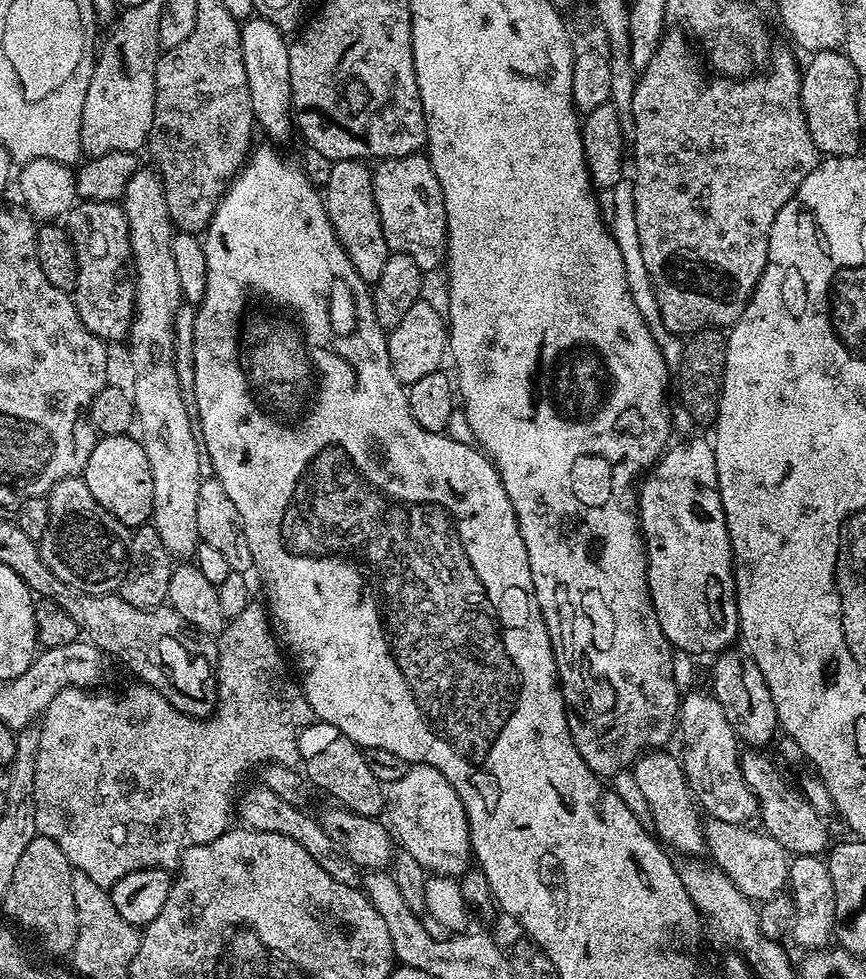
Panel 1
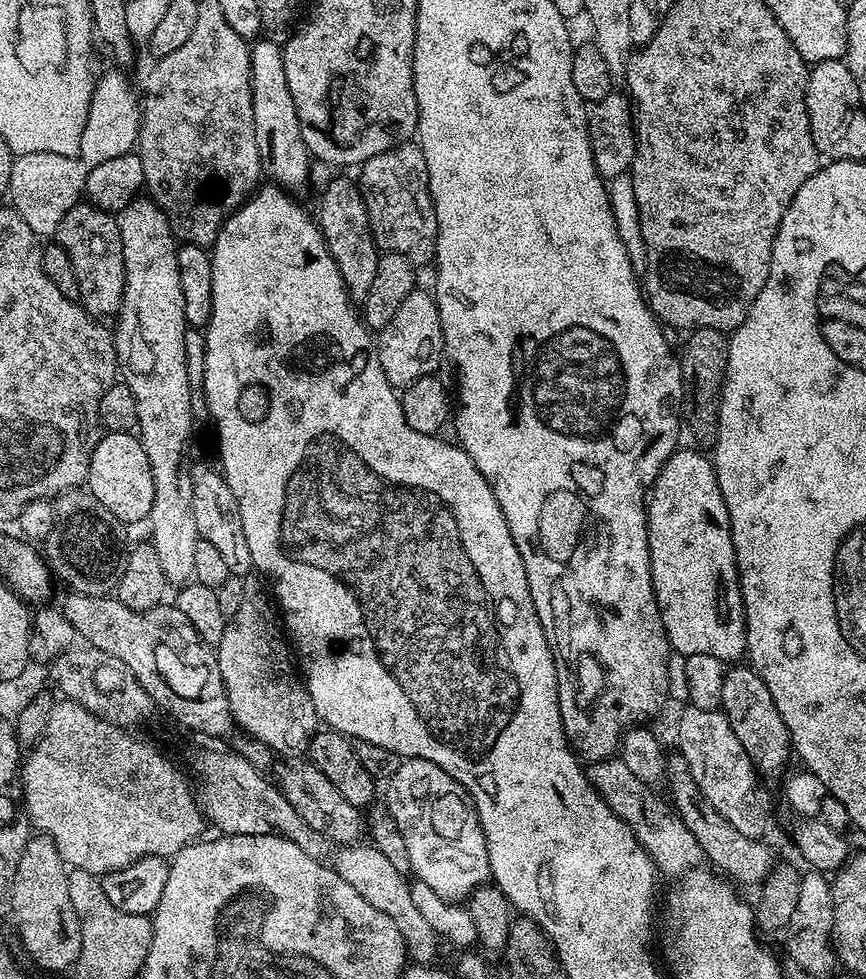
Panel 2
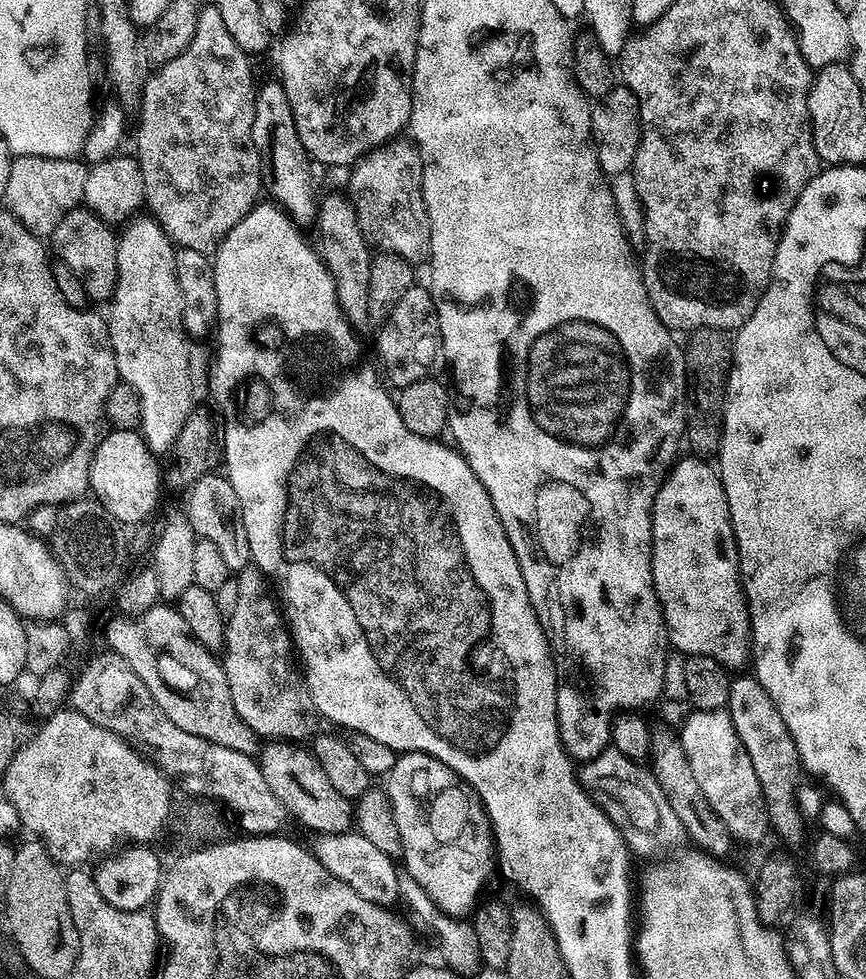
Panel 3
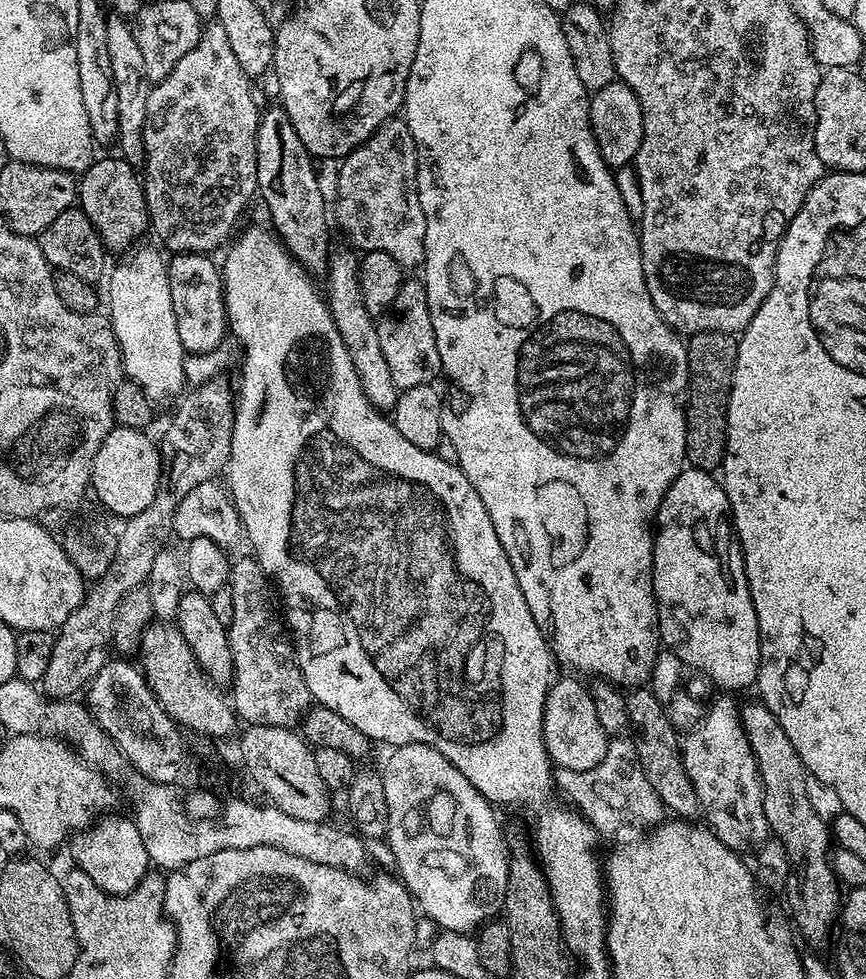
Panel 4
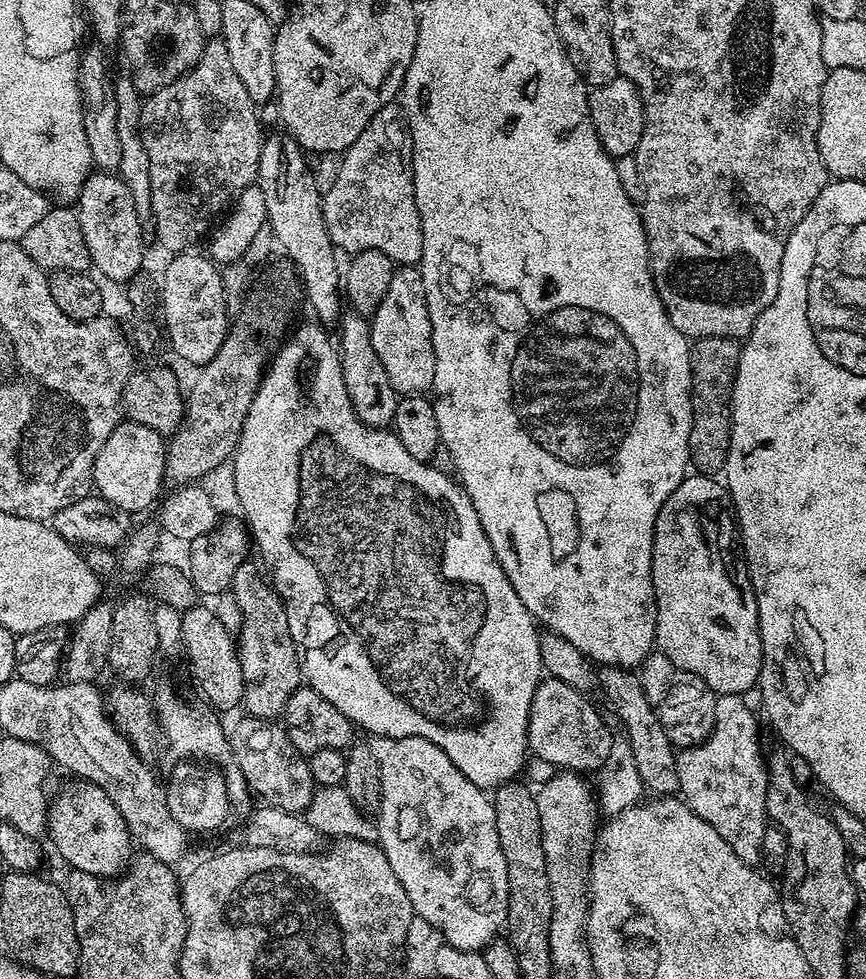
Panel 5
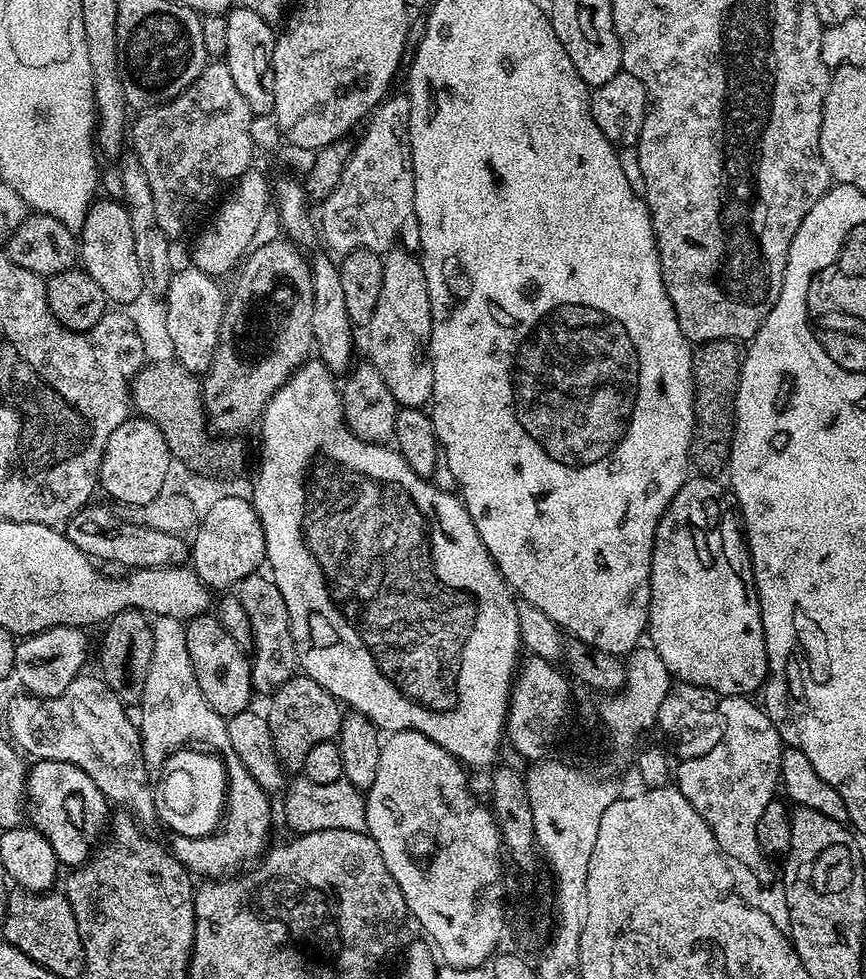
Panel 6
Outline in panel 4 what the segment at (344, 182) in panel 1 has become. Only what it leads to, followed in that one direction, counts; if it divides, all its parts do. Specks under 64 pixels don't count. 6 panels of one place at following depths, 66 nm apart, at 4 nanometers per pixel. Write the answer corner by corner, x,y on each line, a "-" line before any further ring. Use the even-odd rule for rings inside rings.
333,251
328,258
328,309
332,311
334,326
338,326
338,334
342,334
342,342
346,342
350,362
354,362
354,370
360,375
366,398
379,412
388,414
396,405
398,390
394,386
394,378
390,378
390,366
386,366
386,358
382,354
382,342
378,342
377,321
366,310
366,302
362,302
360,261
355,251
347,251

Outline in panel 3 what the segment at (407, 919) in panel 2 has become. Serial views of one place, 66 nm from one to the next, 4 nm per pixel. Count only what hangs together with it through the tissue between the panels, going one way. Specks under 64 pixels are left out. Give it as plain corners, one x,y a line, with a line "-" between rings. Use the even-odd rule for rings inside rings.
325,832
313,840
316,841
310,844
312,855
318,858
318,862
322,862
322,866
326,866
326,870
330,870
330,874
334,874
334,878
346,882
350,890
362,894
362,898
370,902
385,906
395,905
394,902
401,899
398,868
392,865
395,864
393,857
382,854
382,850
378,850
378,846
373,846
367,838
362,838
360,832

